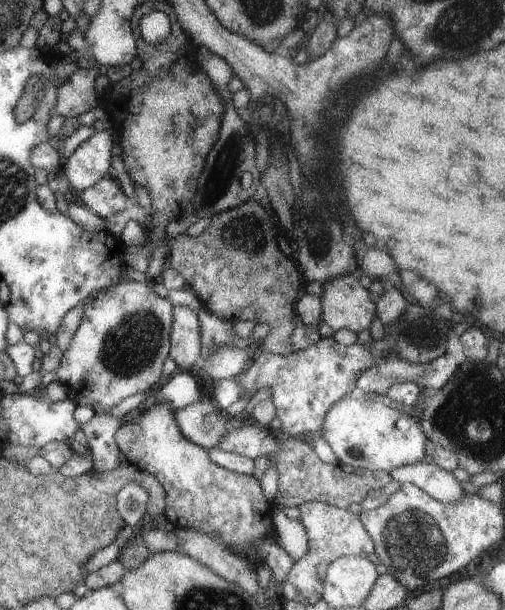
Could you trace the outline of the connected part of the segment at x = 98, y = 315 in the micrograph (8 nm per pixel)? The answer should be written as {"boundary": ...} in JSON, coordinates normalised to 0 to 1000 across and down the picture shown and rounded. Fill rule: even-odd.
{"boundary":[[[234,461],[196,477],[176,498],[164,502],[150,541],[123,575],[115,602],[105,607],[109,625],[129,633],[131,652],[147,662],[180,666],[186,679],[210,679],[216,667],[261,646],[309,634],[325,621],[317,605],[335,580],[343,502],[301,474],[297,462]]]}

